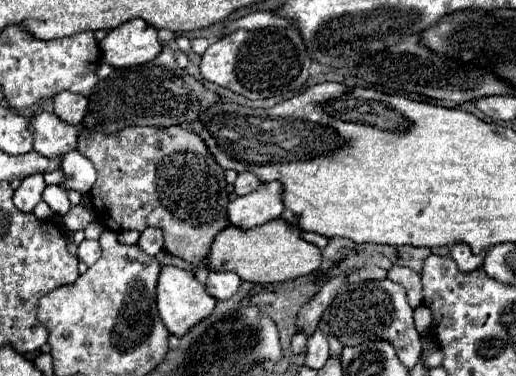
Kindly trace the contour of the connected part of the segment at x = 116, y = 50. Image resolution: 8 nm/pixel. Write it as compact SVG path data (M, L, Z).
M139 18L109 30L99 46L101 60L115 68L131 68L151 62L163 50L157 30Z

